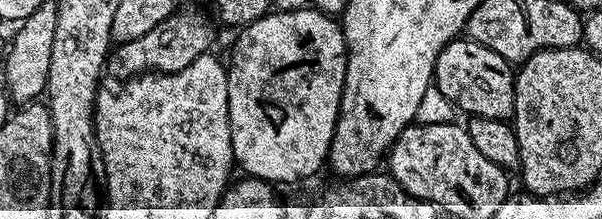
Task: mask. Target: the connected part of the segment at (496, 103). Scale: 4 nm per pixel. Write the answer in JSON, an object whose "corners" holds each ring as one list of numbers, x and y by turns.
{"corners":[[454,39,448,41,439,51,435,70,435,87,447,95,447,99,458,110,466,109,466,114,486,117,489,121,503,121,513,116,515,91,514,66,505,62,506,54,491,51,477,41]]}

